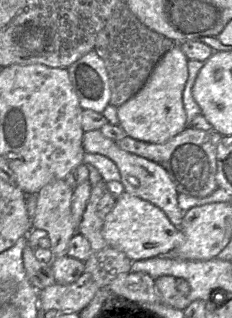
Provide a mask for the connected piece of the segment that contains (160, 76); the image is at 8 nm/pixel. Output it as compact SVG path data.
M179 45L167 51L158 61L143 87L117 107L119 126L127 136L139 141L160 144L186 128L183 90L188 79L188 58Z

